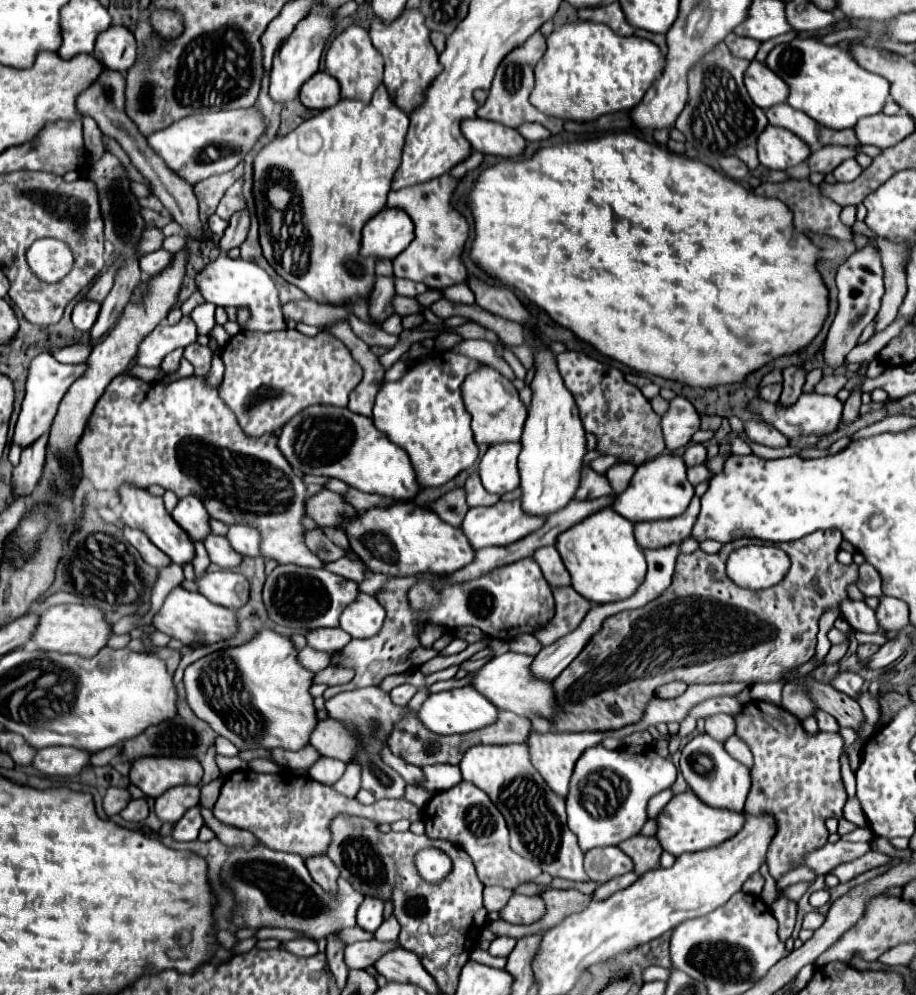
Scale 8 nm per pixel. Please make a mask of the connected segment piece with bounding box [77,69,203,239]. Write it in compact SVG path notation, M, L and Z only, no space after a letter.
M111 69L101 71L101 75L97 77L97 81L93 81L85 91L79 93L79 97L77 97L77 111L81 115L91 115L105 135L117 139L117 143L129 155L131 165L149 181L153 195L159 197L159 201L165 205L165 209L173 215L173 219L191 237L199 239L203 235L203 229L201 229L201 221L199 221L199 203L197 203L197 197L193 193L193 185L189 185L177 173L173 173L161 161L161 157L157 157L153 153L153 149L149 149L145 137L141 133L137 133L137 127L125 115L125 77L119 71L111 71Z

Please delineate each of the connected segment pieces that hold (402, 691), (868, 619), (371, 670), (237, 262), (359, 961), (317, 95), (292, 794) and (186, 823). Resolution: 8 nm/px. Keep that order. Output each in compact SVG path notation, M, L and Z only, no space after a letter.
M399 685L399 687L395 687L389 695L391 695L391 699L393 699L393 703L397 703L397 705L407 705L409 703L409 699L417 693L419 689L417 687L413 687L413 685Z
M845 599L841 603L841 615L857 631L863 631L863 633L881 633L883 631L875 617L875 611L871 607L867 607L865 601Z
M391 577L383 585L381 593L377 595L377 601L387 611L387 619L381 627L381 631L375 637L369 637L369 639L351 639L341 651L331 655L331 665L355 669L355 679L347 685L327 689L323 693L323 699L331 699L339 691L351 691L351 689L369 687L369 685L381 685L381 681L385 677L395 675L395 673L405 673L409 669L417 669L437 655L437 653L425 653L425 647L421 647L419 637L417 637L415 625L417 625L417 621L425 621L425 617L421 613L415 613L407 603L407 591L409 591L411 585L415 585L413 579L415 577L401 577L401 579Z
M217 255L199 275L197 275L197 287L205 301L215 303L219 307L245 307L251 311L251 317L243 325L245 331L279 331L285 329L283 315L281 315L281 301L279 291L273 283L273 279L267 275L265 269L261 269L253 261L245 259L231 259L227 255Z
M377 939L351 943L345 947L345 963L349 969L365 969L365 967L373 965L381 957L381 953L385 953L397 945L399 943L381 943Z
M325 71L315 73L301 87L301 103L307 109L327 109L339 103L339 81Z
M253 769L233 771L225 777L221 787L221 795L213 807L213 815L219 821L225 821L231 827L251 831L261 843L271 849L297 853L303 857L325 853L331 841L329 823L337 813L349 813L367 817L375 823L395 823L399 819L417 821L421 817L419 807L409 803L407 799L389 801L381 799L373 805L363 805L357 799L339 795L333 787L313 781L309 777L299 777L293 773L255 773Z
M191 807L173 827L173 839L175 841L195 841L199 835L199 829L203 827L203 819L199 813L199 807Z

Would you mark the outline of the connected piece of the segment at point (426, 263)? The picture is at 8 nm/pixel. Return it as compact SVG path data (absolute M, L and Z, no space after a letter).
M441 175L437 177L437 181L429 181L425 185L389 191L387 207L403 209L413 219L415 226L415 238L411 245L401 255L397 255L397 259L393 259L395 277L425 283L429 289L445 289L465 281L467 271L459 257L469 235L469 225L449 203L455 185L455 177Z

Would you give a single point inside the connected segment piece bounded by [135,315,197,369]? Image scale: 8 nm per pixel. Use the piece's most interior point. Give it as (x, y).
(165, 338)

